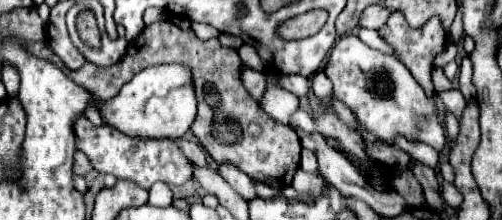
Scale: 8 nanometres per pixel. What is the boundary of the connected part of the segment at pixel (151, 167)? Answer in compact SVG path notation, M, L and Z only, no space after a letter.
M79 118L75 124L75 134L77 150L91 158L91 164L97 172L109 172L119 180L133 180L145 190L149 190L157 180L169 186L183 186L185 182L193 180L193 164L173 140L139 142L137 138L131 138L111 126L93 126L87 118Z

